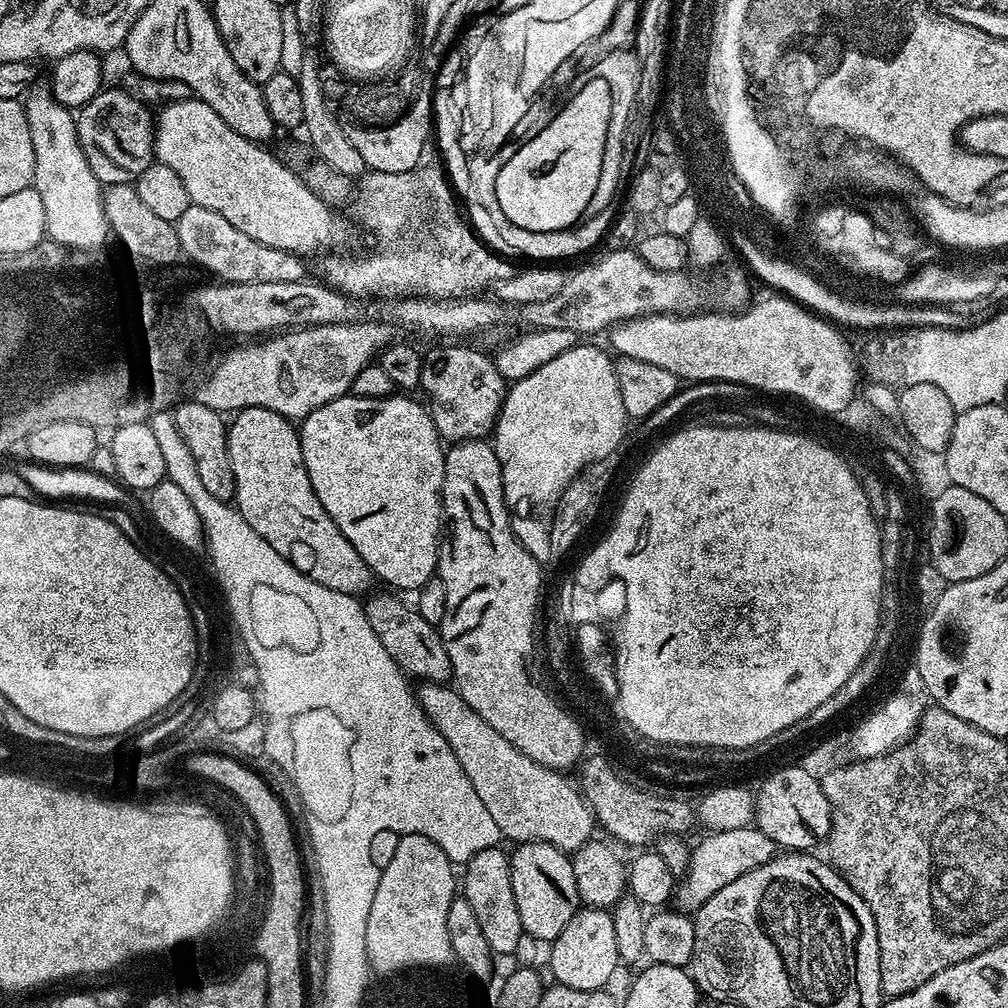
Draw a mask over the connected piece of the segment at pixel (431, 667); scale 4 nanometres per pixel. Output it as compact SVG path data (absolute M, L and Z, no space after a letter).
M376 594L369 601L365 601L364 613L367 614L367 621L373 627L374 634L378 635L382 646L386 648L386 652L409 677L443 685L452 680L450 654L446 654L446 646L442 642L437 625L426 621L413 605L407 605L390 594Z

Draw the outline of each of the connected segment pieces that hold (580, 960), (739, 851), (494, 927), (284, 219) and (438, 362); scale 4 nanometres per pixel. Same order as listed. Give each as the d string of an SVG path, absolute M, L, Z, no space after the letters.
M581 907L574 918L570 918L566 930L562 930L562 934L551 941L550 948L552 957L548 964L552 967L551 979L574 990L601 991L614 968L622 962L618 954L618 941L614 938L611 911L602 908Z
M755 826L739 828L738 830L722 830L705 835L705 840L700 845L692 848L692 857L688 873L683 876L678 888L678 900L685 904L685 909L695 910L705 904L722 886L734 882L734 878L742 878L750 870L770 862L778 855L778 845L762 830Z
M497 846L495 848L487 848L478 854L474 854L474 858L470 858L466 867L462 872L462 896L470 902L470 906L474 906L474 914L478 914L478 922L482 926L482 934L486 934L486 942L490 942L493 953L500 954L500 952L512 952L520 944L520 939L525 939L526 933L522 926L522 918L518 918L518 906L514 902L514 886L510 886L510 856L507 851L503 852L503 847Z
M191 98L165 104L159 112L154 120L155 159L171 170L191 203L217 211L231 226L237 227L250 238L268 247L293 252L301 258L308 258L311 252L324 254L330 249L343 249L340 247L348 240L348 224L339 216L341 213L320 200L318 193L311 192L276 154L264 149L267 147L235 132L211 104L199 98Z
M464 342L449 344L452 344L449 348L436 348L424 356L420 388L428 395L426 404L432 413L432 421L445 441L485 439L500 417L506 381L498 374L498 366L491 355L467 348Z

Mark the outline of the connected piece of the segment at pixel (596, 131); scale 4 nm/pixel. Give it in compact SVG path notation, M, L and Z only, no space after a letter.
M606 77L585 79L571 93L572 108L568 108L564 116L556 116L556 124L548 127L548 132L543 132L540 140L532 140L532 144L528 144L528 148L524 148L524 152L504 168L504 176L500 176L500 204L504 204L504 212L516 220L516 226L539 232L557 232L573 227L587 213L588 203L590 198L594 198L602 174L602 146L606 142L606 126L610 126L612 87L613 81Z

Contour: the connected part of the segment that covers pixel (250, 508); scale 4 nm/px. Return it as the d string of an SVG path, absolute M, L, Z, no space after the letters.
M241 408L231 417L228 424L228 449L230 450L230 466L234 466L234 482L236 483L235 507L239 508L242 518L286 558L302 574L306 574L314 582L322 586L330 586L330 590L338 590L342 594L350 594L357 598L374 584L372 572L366 562L350 546L350 542L338 530L338 526L326 514L322 502L312 489L310 474L306 470L306 462L302 458L300 433L297 425L288 417L278 414L269 408Z

